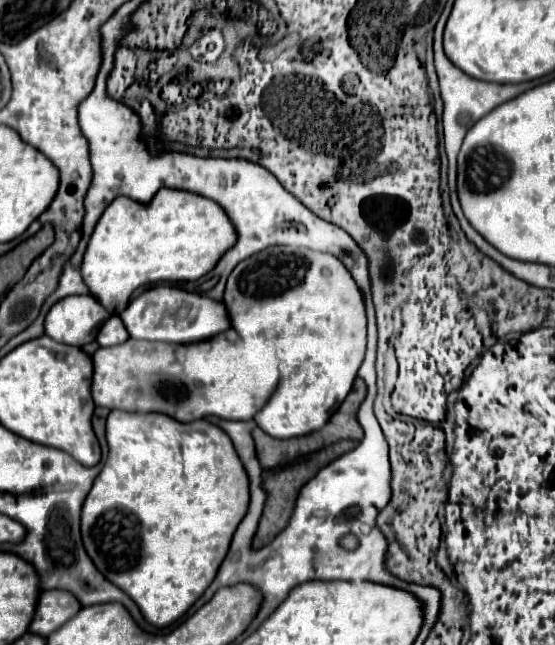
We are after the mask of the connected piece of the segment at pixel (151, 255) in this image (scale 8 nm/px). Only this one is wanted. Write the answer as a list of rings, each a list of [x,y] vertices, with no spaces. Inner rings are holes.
[[[160,189],[150,203],[136,203],[128,197],[116,197],[98,219],[94,233],[88,241],[80,275],[84,283],[90,289],[90,295],[106,307],[112,315],[120,315],[130,301],[130,295],[142,287],[144,283],[154,281],[198,281],[202,275],[206,275],[236,243],[236,231],[232,231],[232,223],[228,223],[228,217],[224,215],[224,209],[210,199],[204,199],[200,195],[192,195],[190,191],[174,191],[174,189]]]

